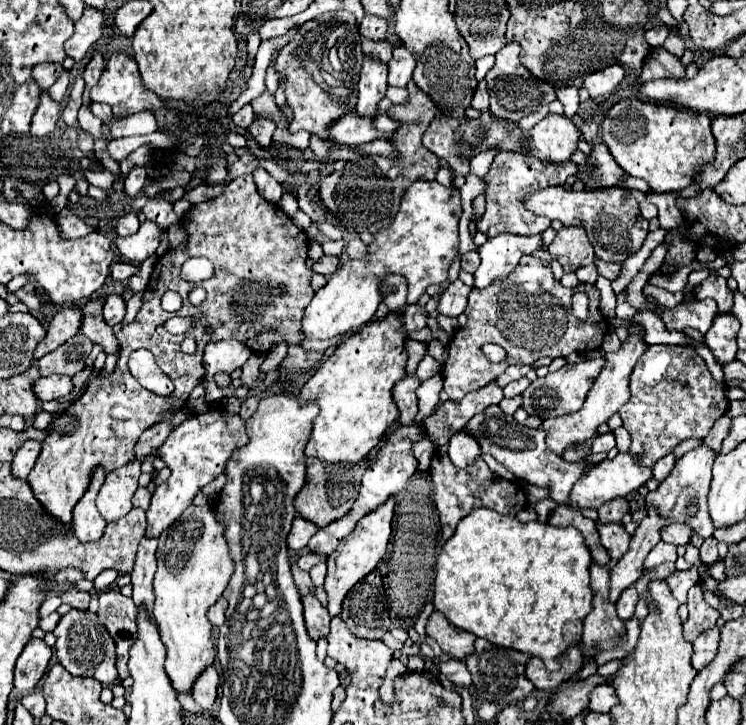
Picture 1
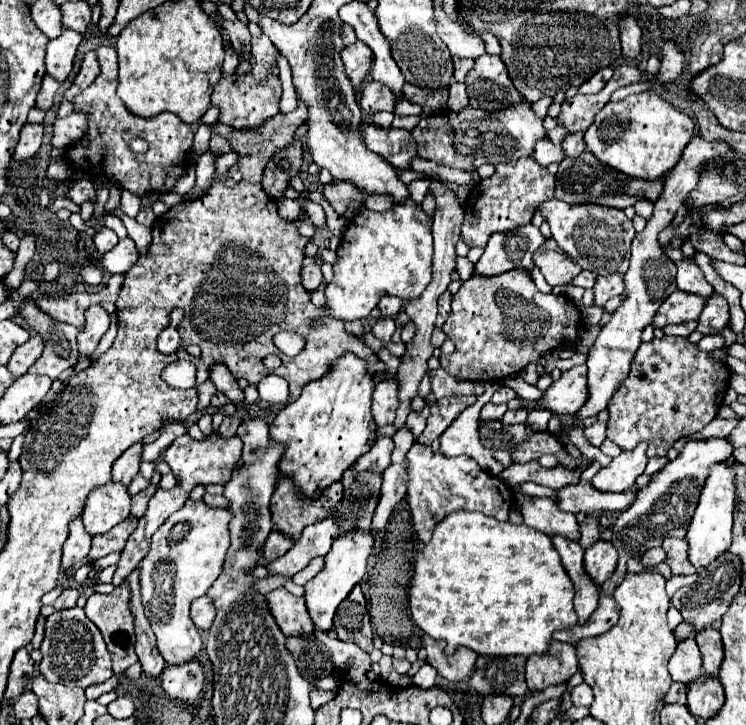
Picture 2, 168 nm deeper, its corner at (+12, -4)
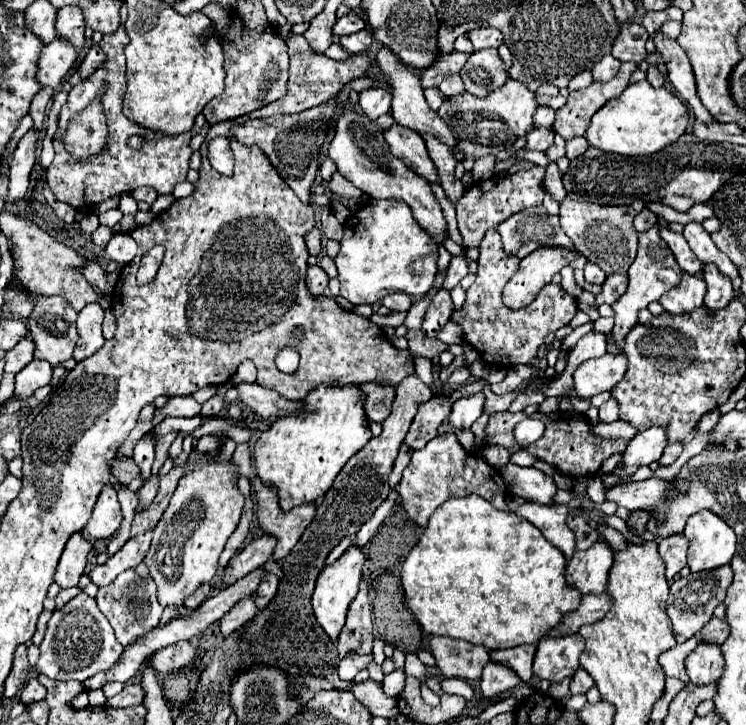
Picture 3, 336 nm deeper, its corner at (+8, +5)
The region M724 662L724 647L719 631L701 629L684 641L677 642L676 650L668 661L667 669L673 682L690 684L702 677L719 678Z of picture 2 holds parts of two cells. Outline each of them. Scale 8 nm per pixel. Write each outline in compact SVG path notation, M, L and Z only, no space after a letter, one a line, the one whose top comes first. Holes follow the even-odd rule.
M712 626L701 629L695 632L695 641L702 654L705 676L719 678L720 667L724 662L724 647L720 632Z
M695 636L677 642L676 650L668 661L667 669L673 682L690 684L694 680L705 677L702 654Z

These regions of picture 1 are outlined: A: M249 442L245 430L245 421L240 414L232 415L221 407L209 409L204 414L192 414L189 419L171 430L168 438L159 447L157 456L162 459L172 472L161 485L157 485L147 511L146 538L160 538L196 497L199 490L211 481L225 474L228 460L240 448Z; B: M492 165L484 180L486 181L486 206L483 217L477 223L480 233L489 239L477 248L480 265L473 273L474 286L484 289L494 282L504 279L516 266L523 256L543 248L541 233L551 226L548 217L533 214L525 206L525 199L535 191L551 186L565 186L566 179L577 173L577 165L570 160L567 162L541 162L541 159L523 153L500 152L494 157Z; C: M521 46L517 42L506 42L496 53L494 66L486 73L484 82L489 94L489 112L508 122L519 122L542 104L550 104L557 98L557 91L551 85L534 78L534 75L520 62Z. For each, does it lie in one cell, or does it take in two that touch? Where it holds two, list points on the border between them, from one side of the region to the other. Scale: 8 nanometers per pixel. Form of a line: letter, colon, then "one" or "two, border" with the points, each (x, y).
A: one
B: two, border (540, 234), (522, 235), (501, 232), (489, 238)
C: one

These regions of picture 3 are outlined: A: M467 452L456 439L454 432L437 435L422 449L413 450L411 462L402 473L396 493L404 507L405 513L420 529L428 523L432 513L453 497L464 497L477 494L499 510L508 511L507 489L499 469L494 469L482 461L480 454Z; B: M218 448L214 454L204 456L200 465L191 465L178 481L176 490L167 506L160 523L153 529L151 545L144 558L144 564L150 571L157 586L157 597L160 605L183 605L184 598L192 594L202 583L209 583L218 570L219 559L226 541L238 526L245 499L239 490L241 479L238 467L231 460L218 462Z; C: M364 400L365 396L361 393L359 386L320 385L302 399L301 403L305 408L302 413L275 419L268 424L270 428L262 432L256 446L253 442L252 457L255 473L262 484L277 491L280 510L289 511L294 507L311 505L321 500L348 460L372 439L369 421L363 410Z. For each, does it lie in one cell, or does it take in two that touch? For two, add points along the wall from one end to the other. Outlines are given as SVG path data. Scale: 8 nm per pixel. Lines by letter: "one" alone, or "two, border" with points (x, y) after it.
A: one
B: one
C: one

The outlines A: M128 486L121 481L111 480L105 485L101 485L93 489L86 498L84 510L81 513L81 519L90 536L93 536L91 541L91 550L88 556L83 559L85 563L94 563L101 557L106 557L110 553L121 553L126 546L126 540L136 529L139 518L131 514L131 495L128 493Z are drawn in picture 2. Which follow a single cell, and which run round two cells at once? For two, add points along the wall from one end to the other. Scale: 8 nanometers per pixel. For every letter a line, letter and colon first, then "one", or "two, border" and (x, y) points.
A: two, border (130, 513), (107, 531), (92, 535)

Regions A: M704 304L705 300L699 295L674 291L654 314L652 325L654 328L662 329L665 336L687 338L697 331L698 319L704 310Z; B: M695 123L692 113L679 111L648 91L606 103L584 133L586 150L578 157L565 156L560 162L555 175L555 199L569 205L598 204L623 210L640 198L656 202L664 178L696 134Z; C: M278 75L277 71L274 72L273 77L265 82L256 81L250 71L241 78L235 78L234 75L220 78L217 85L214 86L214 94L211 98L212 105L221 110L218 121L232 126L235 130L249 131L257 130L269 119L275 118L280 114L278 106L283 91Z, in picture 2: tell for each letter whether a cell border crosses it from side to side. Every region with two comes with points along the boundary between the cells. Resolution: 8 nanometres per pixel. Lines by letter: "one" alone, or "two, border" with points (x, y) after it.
A: two, border (697, 321), (690, 320), (667, 324), (661, 328)
B: two, border (586, 150), (590, 150), (602, 162), (625, 175), (650, 180), (663, 179)
C: one

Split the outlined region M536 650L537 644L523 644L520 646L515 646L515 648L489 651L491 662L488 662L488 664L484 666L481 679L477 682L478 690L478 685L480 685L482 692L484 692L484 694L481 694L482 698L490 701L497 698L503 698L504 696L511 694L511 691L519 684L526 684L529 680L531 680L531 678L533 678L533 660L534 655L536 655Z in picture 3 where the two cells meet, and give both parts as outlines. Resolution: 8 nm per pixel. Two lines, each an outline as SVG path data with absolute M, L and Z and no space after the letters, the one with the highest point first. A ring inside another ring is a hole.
M523 644L515 648L489 651L491 661L500 662L518 674L522 684L533 678L533 660L537 644Z
M491 661L488 662L486 666L484 666L481 674L481 679L479 679L477 682L477 688L479 690L478 685L480 685L482 692L484 692L484 694L481 694L482 698L491 701L497 698L508 696L511 694L511 691L519 684L522 684L522 681L516 672L512 671L511 668L508 668L508 666L504 666L504 664L500 664L500 662Z

